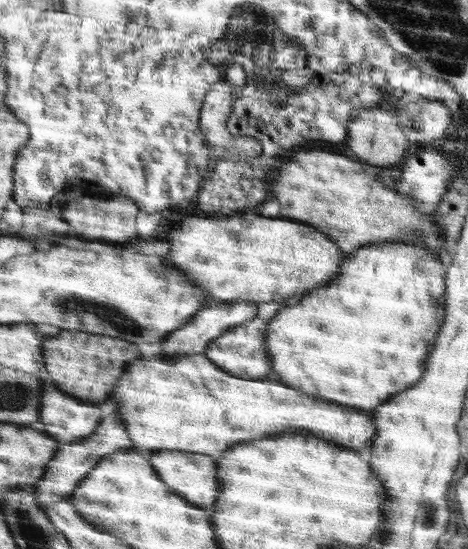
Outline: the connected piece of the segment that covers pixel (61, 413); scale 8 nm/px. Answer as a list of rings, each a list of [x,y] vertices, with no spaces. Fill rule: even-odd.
[[[46,376],[39,427],[62,444],[78,443],[98,430],[101,408],[66,394]]]

